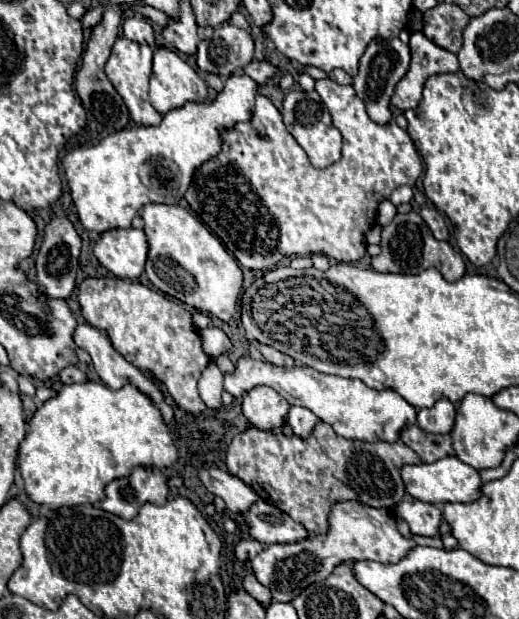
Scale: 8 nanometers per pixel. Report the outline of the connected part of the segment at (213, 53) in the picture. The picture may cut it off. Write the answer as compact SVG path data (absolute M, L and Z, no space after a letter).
M223 22L213 36L199 42L197 66L217 76L231 76L253 60L253 38L243 28Z

